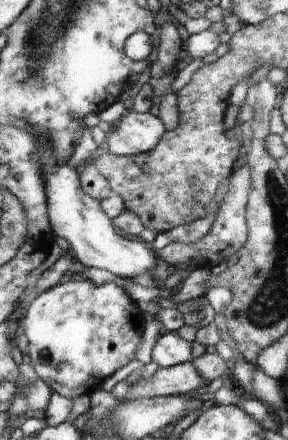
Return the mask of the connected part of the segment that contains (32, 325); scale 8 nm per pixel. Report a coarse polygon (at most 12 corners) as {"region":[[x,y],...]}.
{"region":[[115,283],[36,295],[26,361],[72,401],[136,357],[146,321]]}

